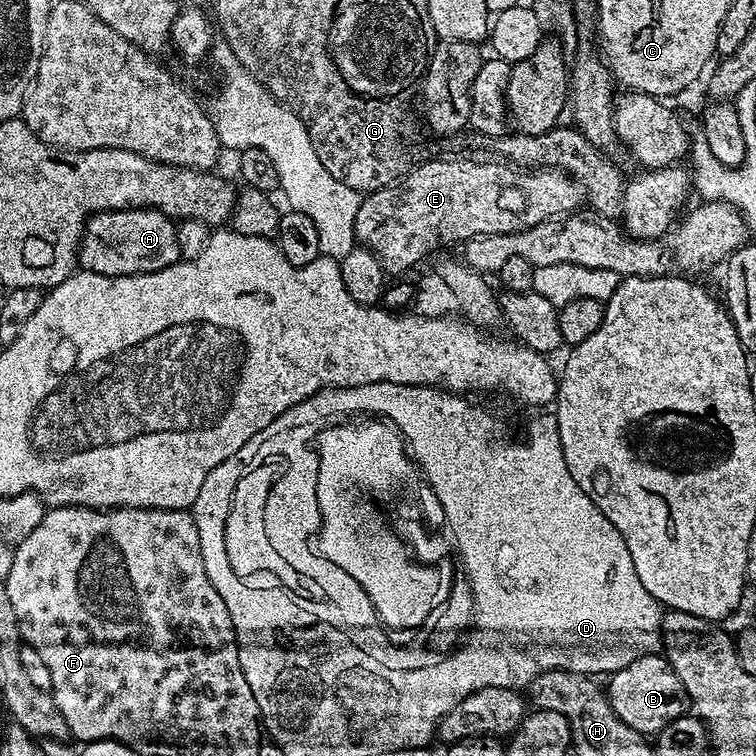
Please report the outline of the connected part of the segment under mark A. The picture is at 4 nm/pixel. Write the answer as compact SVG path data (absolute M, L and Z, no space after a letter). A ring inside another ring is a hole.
M123 208L117 212L95 212L84 225L84 236L80 240L79 267L85 272L107 276L137 276L169 268L180 260L176 226L177 221L162 214L157 208Z

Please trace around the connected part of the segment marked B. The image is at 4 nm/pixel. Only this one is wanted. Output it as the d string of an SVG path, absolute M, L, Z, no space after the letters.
M663 654L638 658L638 662L630 662L630 666L611 673L607 680L608 705L614 714L618 714L618 718L622 718L630 730L638 730L646 738L655 737L662 726L689 711L688 695L678 674L674 674L667 656Z

